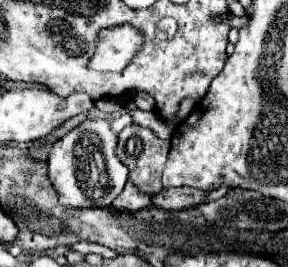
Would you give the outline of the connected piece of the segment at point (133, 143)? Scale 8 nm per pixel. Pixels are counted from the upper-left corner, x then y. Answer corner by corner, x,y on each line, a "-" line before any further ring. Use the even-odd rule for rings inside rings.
131,124
127,128
123,128
119,132
119,144
117,144
117,156
119,160
129,168
129,180
135,182
135,186
139,186
145,194
157,194
163,186
161,186
161,174
163,174
163,166
169,154
169,142
167,140
159,140
149,128

